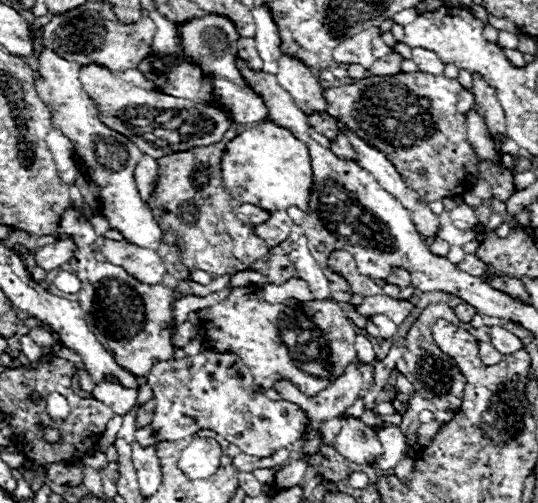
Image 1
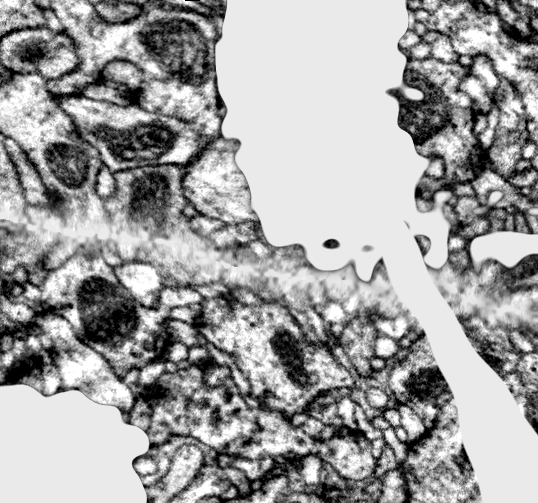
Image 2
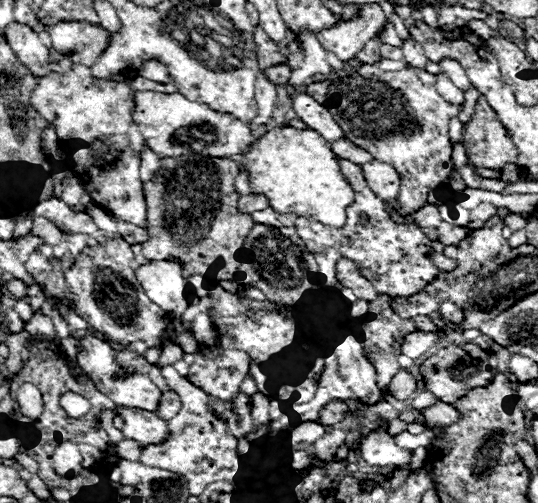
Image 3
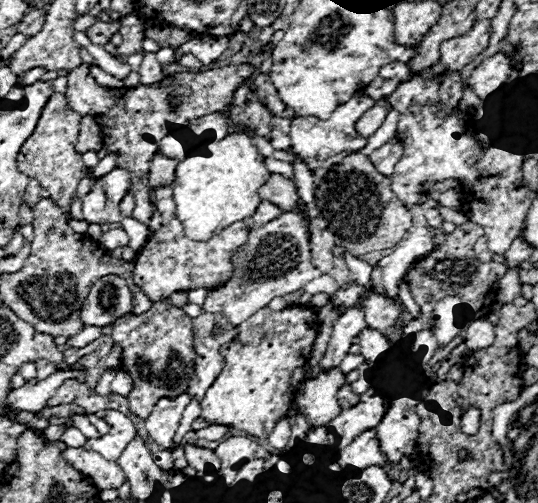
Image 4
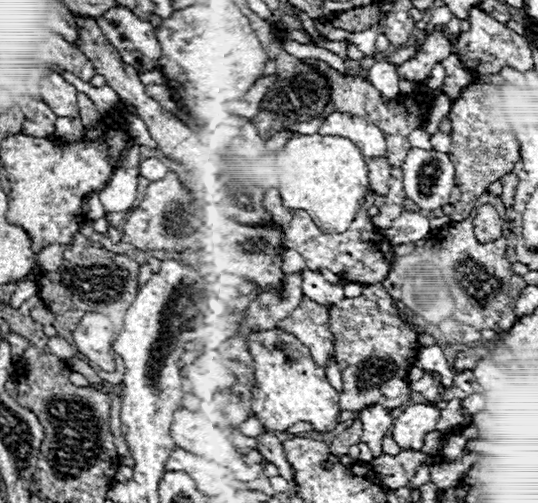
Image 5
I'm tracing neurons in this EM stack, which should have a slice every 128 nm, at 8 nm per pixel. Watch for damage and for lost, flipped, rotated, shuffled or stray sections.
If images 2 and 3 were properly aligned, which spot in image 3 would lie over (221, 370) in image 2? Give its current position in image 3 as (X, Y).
(231, 362)

